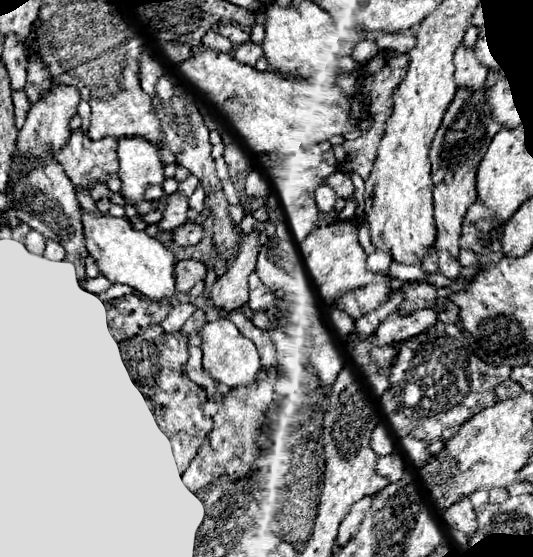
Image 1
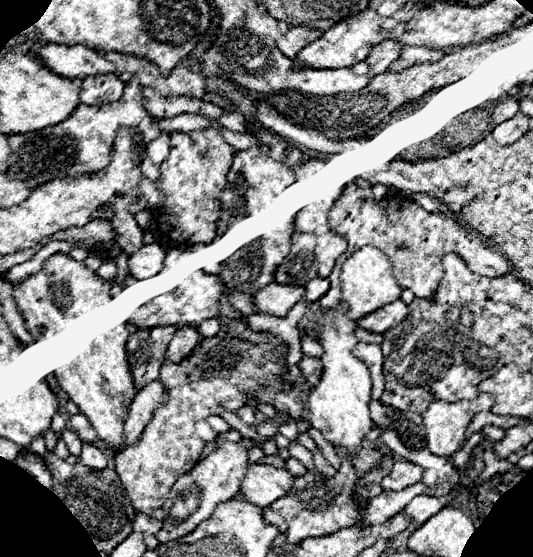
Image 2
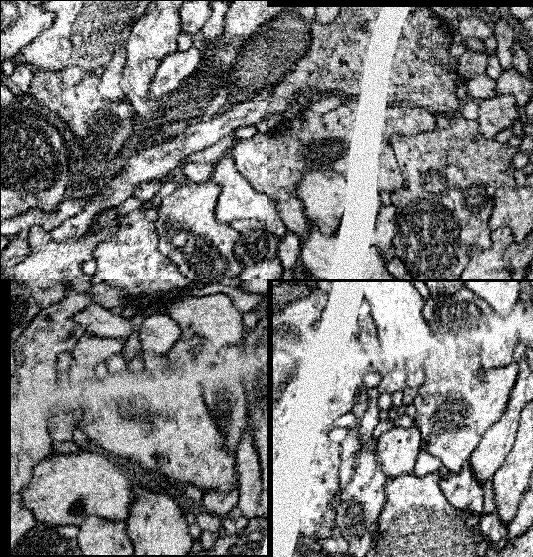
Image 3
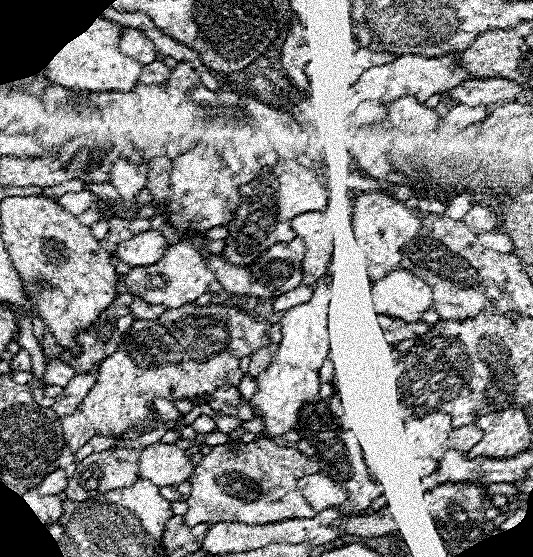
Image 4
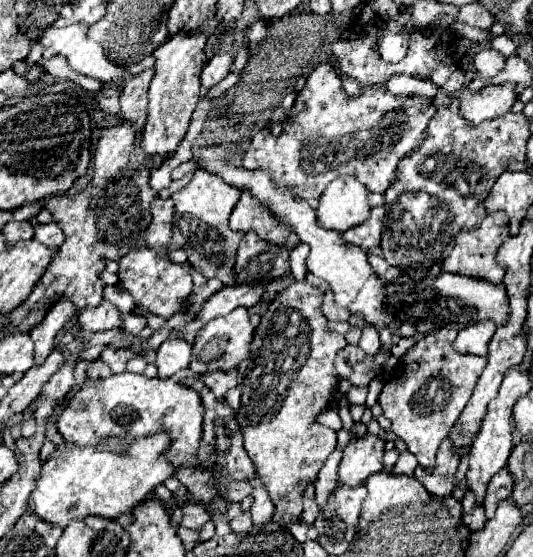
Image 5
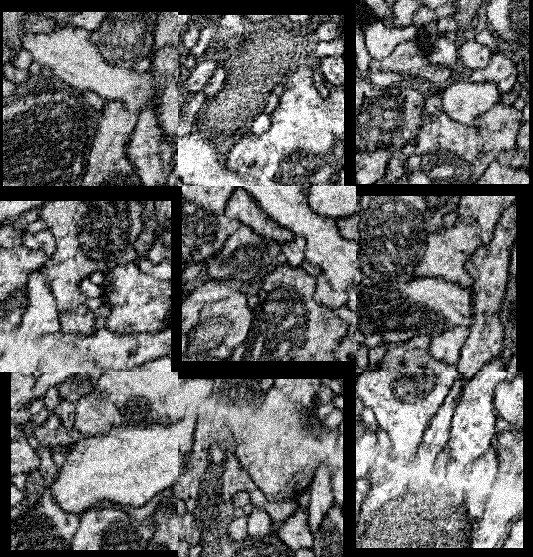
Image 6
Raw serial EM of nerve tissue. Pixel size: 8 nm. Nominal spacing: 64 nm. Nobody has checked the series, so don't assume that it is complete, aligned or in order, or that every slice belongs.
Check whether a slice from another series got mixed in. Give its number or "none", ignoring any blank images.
none

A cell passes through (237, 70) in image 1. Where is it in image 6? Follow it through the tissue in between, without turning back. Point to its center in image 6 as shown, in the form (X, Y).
(142, 392)

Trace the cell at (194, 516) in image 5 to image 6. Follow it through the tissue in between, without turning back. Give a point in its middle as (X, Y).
(183, 528)

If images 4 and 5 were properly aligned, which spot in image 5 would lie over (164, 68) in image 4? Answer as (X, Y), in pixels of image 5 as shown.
(45, 228)

